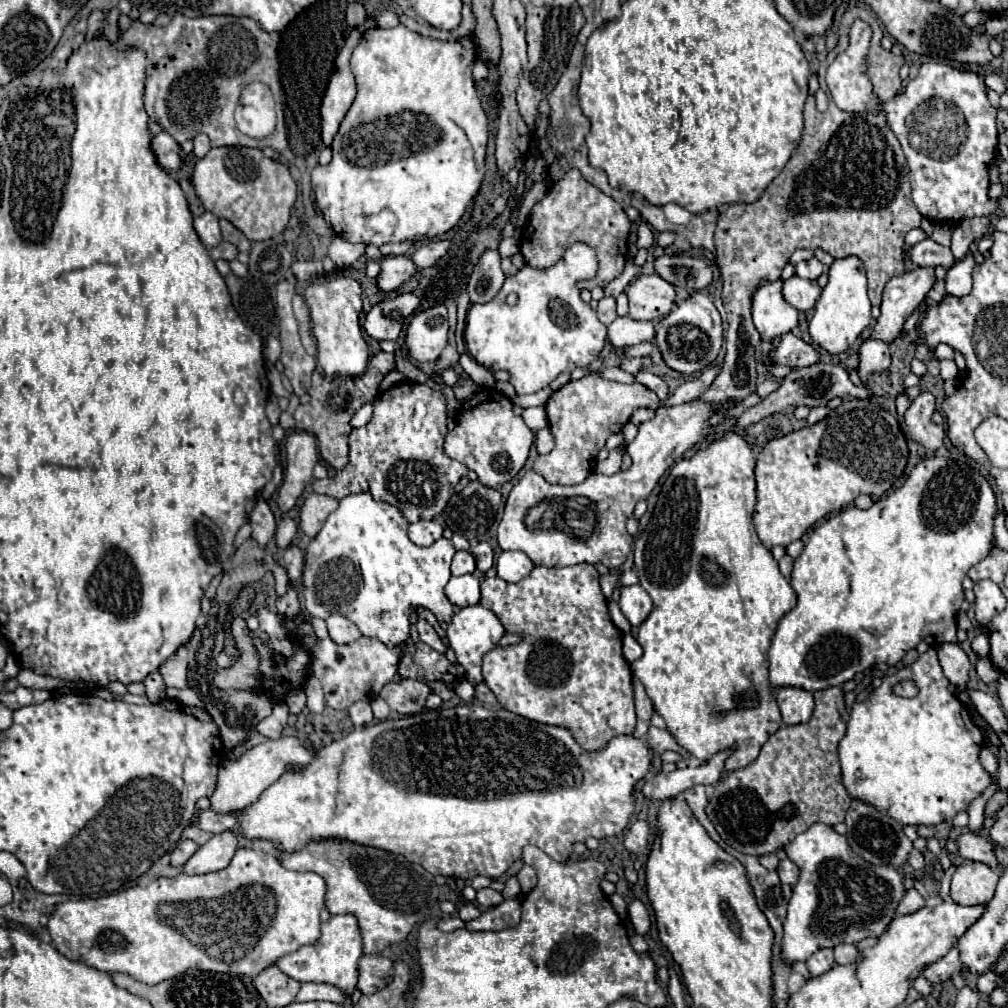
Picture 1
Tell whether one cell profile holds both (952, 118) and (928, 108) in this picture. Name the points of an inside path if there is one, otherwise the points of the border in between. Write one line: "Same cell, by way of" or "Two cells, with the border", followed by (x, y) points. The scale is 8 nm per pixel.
Same cell, by way of (940, 115)

